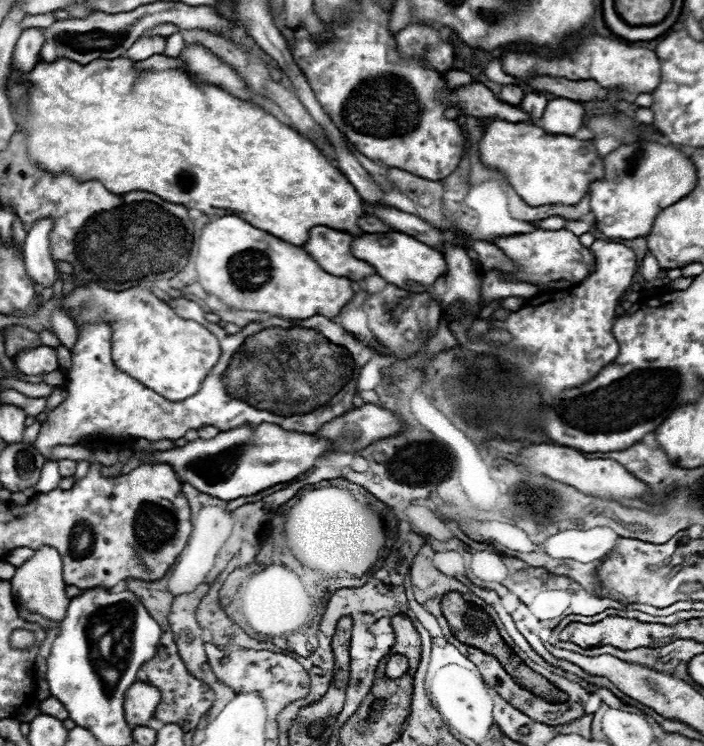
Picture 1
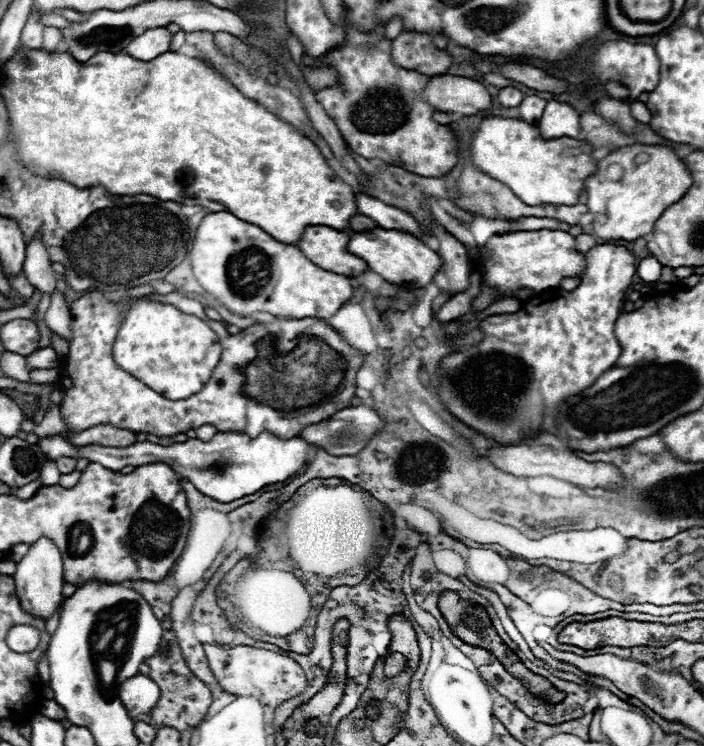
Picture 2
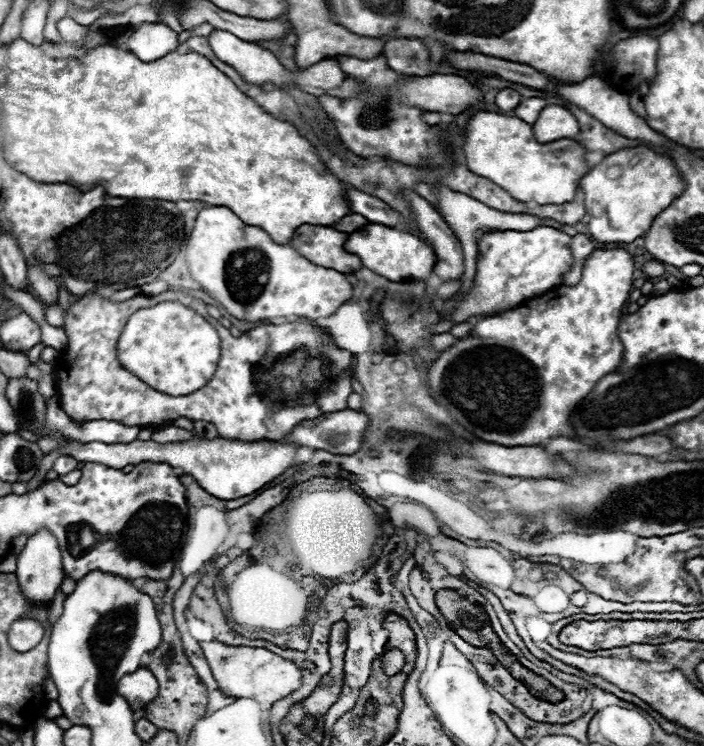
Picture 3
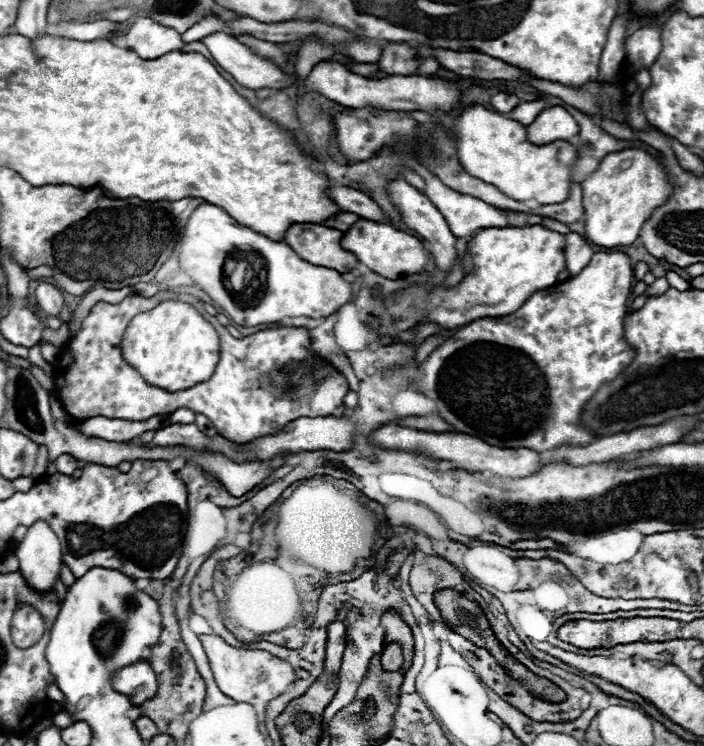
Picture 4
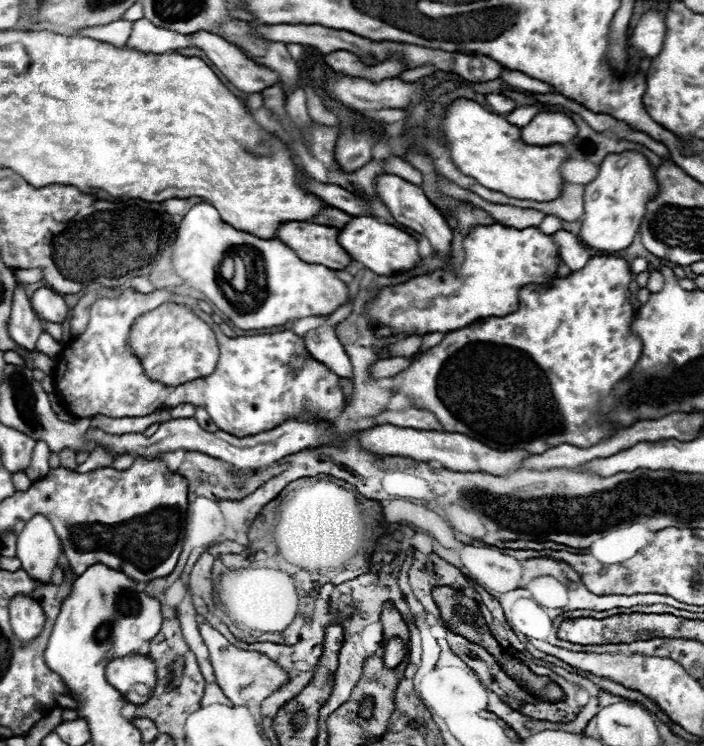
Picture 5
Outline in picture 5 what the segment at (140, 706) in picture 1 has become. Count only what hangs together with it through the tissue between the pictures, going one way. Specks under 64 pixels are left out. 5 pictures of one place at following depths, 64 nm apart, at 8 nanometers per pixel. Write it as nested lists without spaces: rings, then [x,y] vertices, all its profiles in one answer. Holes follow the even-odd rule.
[[[126,656],[106,668],[106,680],[132,704],[144,704],[156,686],[156,666],[148,656]]]

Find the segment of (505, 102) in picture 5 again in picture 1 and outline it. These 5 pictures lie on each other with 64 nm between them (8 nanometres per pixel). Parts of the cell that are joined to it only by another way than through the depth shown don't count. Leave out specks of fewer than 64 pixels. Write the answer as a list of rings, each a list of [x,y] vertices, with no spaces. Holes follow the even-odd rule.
[[[508,84],[508,86],[502,86],[502,92],[498,96],[502,102],[506,104],[512,104],[512,106],[518,106],[524,98],[524,90],[520,86],[514,86],[514,84]]]

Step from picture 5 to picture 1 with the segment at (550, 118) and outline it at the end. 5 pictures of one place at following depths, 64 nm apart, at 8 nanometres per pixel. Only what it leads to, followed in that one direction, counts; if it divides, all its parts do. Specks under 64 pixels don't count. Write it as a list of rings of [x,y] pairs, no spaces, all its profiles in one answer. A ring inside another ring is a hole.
[[[554,98],[548,102],[538,122],[548,134],[574,136],[584,124],[584,106],[570,98]]]

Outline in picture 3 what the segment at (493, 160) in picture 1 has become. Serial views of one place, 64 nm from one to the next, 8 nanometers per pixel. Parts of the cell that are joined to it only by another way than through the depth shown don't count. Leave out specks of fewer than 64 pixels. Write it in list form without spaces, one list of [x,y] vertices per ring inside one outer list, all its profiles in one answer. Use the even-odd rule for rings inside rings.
[[[478,112],[468,122],[464,154],[466,164],[474,174],[492,180],[520,202],[572,202],[582,176],[590,170],[586,164],[586,148],[576,140],[562,138],[562,142],[534,142],[534,130],[530,124],[494,112]]]

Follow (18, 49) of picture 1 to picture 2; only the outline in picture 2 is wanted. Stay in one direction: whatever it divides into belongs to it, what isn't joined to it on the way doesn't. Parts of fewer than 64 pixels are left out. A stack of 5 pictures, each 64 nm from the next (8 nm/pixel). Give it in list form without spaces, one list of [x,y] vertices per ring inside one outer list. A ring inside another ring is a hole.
[[[32,12],[30,20],[26,22],[24,30],[22,30],[22,38],[20,38],[20,46],[30,48],[30,50],[38,50],[42,46],[42,36],[44,36],[44,26],[38,22],[42,14],[40,12]]]

